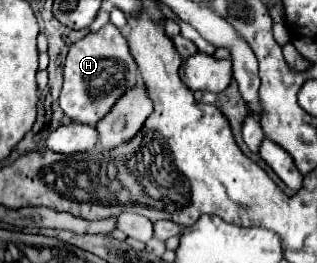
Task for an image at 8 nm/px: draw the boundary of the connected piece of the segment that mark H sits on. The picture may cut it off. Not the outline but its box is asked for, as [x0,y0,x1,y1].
[61,24,139,124]

